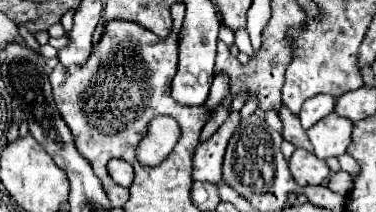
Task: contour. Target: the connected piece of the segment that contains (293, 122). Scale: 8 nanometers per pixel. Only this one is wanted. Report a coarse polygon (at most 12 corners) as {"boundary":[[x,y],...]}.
{"boundary":[[281,108],[283,138],[311,152],[311,142],[299,118]]}

